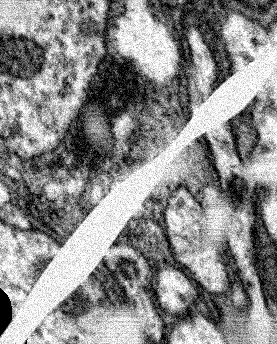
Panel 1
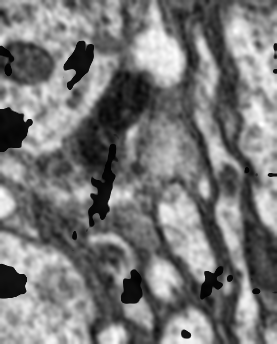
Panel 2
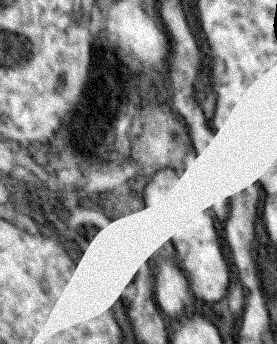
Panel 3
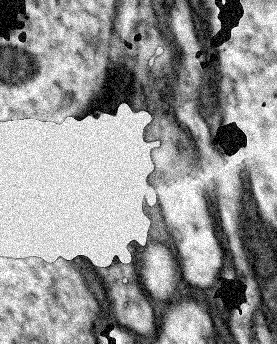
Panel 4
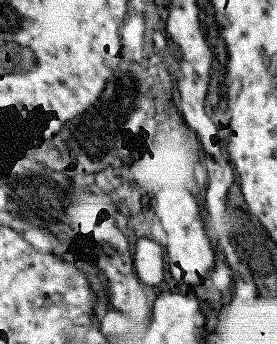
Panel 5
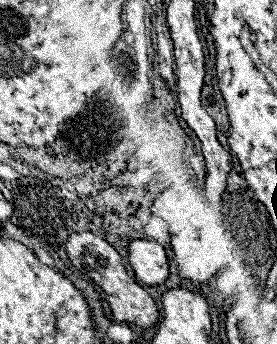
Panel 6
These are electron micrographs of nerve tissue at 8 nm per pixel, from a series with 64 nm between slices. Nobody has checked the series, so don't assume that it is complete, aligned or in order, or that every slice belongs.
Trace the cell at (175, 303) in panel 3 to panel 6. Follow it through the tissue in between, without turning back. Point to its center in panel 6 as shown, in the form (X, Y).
(148, 259)

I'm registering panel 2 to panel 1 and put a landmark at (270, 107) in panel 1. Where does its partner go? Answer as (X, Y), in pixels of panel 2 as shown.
(256, 93)

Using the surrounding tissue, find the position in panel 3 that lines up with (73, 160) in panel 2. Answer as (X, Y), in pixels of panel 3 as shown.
(64, 152)

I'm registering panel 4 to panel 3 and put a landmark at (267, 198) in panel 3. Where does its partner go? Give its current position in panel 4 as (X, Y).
(251, 173)

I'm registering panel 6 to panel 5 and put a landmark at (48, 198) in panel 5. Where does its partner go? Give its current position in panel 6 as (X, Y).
(50, 211)

